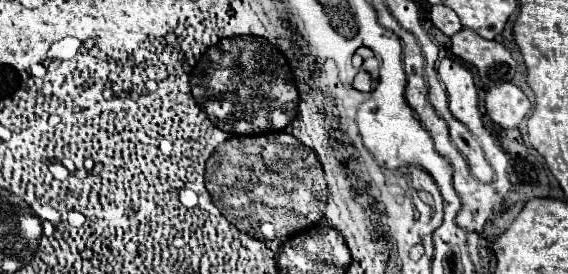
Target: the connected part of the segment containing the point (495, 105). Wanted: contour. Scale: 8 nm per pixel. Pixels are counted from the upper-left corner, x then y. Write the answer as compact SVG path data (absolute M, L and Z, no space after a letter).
M505 82L487 92L485 98L487 114L501 128L517 128L521 120L529 114L531 102L515 84Z

